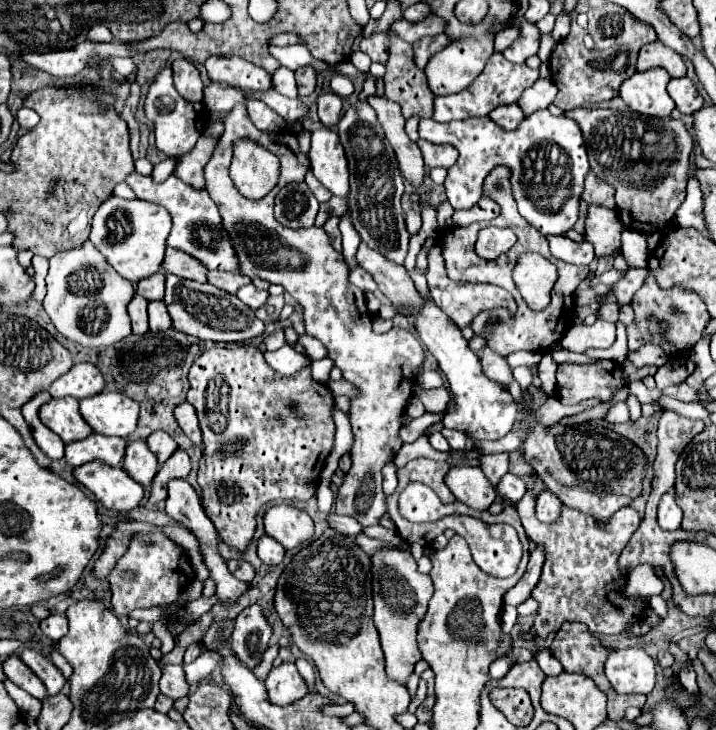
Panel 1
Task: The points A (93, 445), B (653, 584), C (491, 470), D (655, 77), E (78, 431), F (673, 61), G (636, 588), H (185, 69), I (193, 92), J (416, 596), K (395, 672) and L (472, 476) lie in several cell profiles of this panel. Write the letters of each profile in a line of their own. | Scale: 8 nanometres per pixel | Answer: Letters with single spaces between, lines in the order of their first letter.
A
B G
C
D
E
F
H I
J K
L

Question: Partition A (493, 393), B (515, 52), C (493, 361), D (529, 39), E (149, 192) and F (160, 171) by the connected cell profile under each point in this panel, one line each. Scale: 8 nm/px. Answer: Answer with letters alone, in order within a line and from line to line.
A
B D
C
E
F

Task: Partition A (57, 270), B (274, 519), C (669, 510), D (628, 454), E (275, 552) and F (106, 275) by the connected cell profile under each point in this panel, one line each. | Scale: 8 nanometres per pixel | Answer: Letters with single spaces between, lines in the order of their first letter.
A F
B
C
D
E

